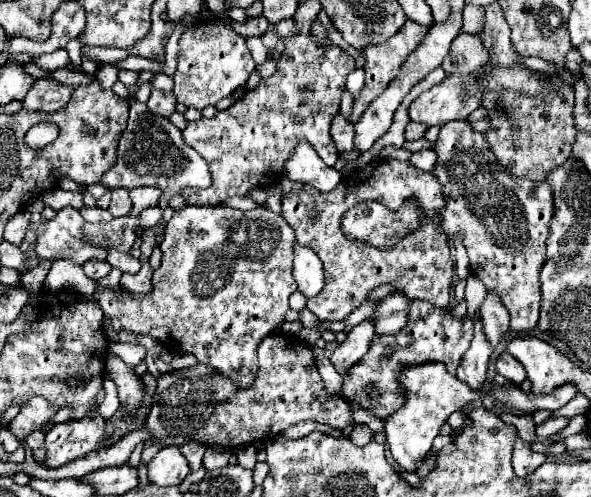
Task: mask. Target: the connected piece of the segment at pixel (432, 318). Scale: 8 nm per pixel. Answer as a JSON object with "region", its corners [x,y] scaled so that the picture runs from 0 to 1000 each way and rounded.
{"region":[[[695,604],[689,652],[682,664],[662,676],[635,676],[621,712],[594,740],[594,757],[580,765],[580,793],[587,805],[611,813],[618,825],[631,829],[641,841],[655,841],[662,829],[682,817],[682,789],[675,781],[675,748],[689,732],[716,728],[750,728],[760,748],[770,748],[777,724],[790,708],[800,684],[800,648],[766,636],[763,628],[723,612],[719,604]]]}

